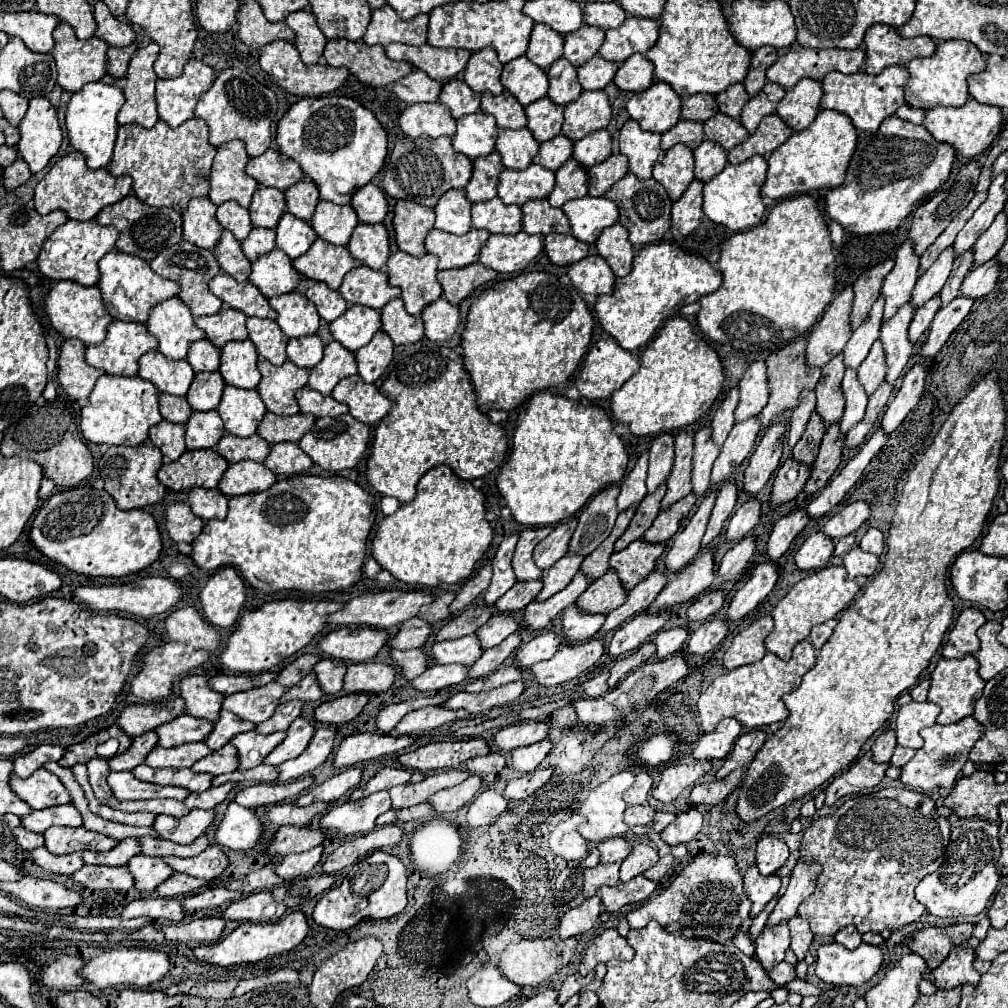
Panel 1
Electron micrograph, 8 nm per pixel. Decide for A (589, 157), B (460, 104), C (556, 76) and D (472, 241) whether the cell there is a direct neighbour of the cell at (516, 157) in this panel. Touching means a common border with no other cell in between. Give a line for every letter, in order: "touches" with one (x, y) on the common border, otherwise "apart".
A: apart
B: apart
C: apart
D: apart

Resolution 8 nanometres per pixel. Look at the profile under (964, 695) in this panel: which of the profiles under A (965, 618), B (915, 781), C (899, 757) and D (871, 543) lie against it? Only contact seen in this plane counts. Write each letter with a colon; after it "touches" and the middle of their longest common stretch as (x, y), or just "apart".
A: touches (959, 658)
B: touches (954, 722)
C: apart
D: apart

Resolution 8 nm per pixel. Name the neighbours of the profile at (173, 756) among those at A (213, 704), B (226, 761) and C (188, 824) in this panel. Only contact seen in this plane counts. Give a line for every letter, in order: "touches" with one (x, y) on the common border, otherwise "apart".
A: apart
B: touches (202, 758)
C: apart

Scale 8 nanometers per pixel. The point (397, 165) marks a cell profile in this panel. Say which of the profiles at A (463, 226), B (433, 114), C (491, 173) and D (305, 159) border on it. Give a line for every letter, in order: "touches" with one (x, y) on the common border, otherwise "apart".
A: touches (445, 192)
B: touches (429, 137)
C: touches (470, 175)
D: touches (385, 162)

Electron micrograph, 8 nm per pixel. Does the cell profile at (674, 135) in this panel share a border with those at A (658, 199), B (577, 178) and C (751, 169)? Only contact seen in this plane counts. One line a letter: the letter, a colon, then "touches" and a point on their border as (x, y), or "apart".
A: apart
B: apart
C: apart

